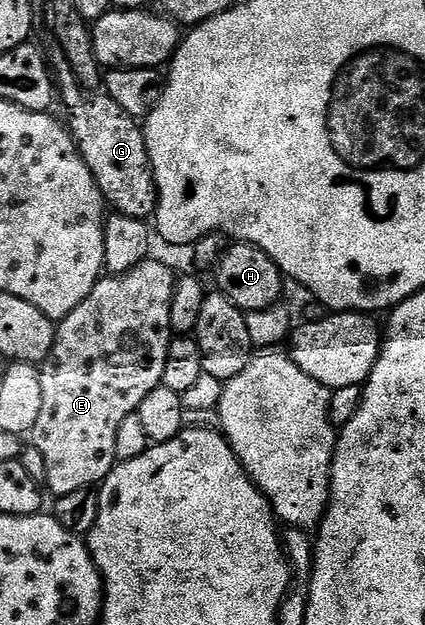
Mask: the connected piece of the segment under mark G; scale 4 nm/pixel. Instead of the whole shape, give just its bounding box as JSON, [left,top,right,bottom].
[48,48,158,219]

